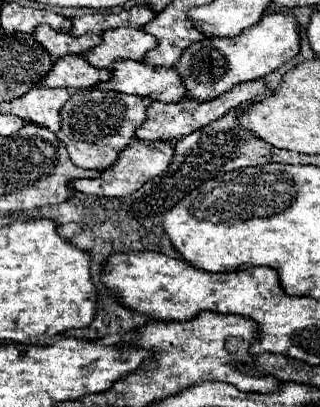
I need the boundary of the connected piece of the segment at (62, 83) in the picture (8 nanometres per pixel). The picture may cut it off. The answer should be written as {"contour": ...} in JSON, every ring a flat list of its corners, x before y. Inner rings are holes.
{"contour":[[68,54,54,62,54,70,42,78,42,86,48,88,66,88,66,90,84,90,92,88,110,78,110,70,98,70,90,66,82,56]]}

